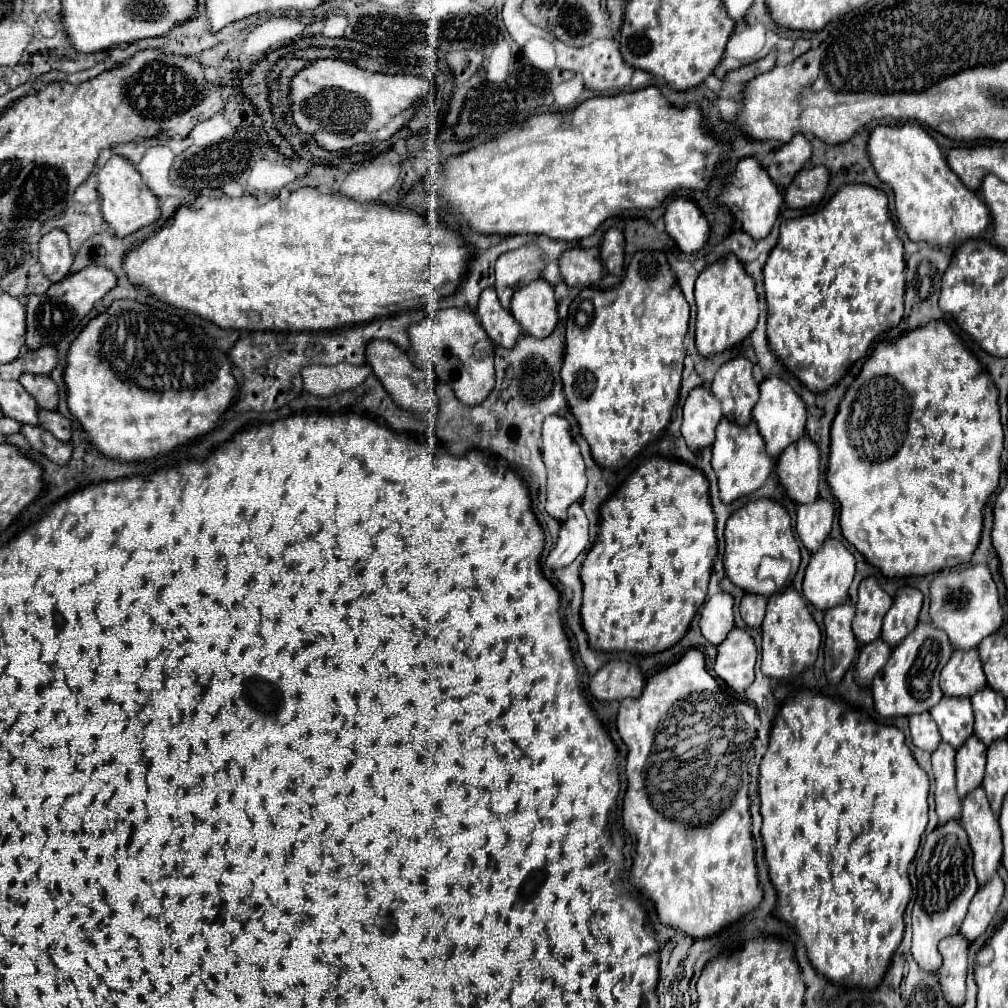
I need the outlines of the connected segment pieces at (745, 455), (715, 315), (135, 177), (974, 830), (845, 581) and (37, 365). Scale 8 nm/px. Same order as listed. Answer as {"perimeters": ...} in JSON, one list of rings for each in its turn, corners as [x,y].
{"perimeters":[[[[724,416],[716,428],[716,440],[712,444],[712,468],[718,476],[720,498],[722,502],[728,504],[740,496],[746,496],[758,490],[770,476],[774,468],[774,458],[766,452],[764,438],[760,436],[754,422],[740,426]]],[[[726,254],[700,272],[696,280],[696,306],[696,346],[700,356],[724,352],[726,348],[740,344],[756,328],[758,292],[754,278],[744,270],[744,264],[734,254]]],[[[112,156],[104,166],[100,166],[96,172],[96,178],[98,178],[96,192],[100,198],[102,218],[110,224],[110,228],[114,230],[116,236],[124,238],[124,236],[136,232],[138,228],[152,224],[160,216],[158,198],[146,188],[138,170],[122,156]]],[[[978,786],[962,800],[960,826],[966,830],[970,848],[974,852],[974,874],[982,886],[996,874],[1002,860],[1002,836],[998,816],[992,814],[984,788]]],[[[826,538],[824,546],[812,554],[810,564],[806,566],[806,576],[804,576],[804,596],[820,610],[834,608],[848,598],[848,588],[854,578],[854,556],[848,552],[848,548],[836,540],[836,538]]],[[[38,348],[22,358],[22,372],[28,374],[50,374],[56,366],[56,350],[54,348]]]]}

